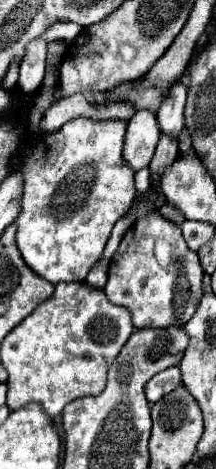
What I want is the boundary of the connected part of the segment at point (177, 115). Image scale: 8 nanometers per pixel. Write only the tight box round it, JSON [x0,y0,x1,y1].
[158,75,188,139]

